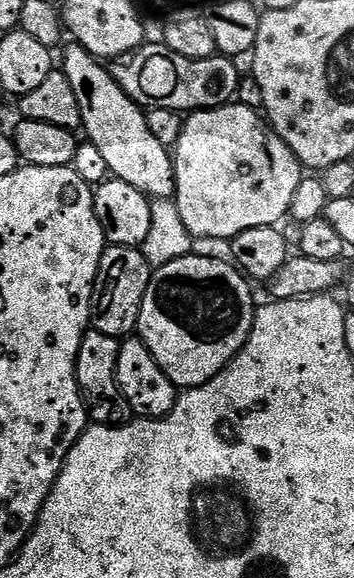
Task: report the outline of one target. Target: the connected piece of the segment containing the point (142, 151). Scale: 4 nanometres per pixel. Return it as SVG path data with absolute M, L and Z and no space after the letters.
M75 42L69 43L69 45L64 52L62 70L66 74L66 78L70 78L70 87L73 88L74 95L78 98L78 110L82 110L82 132L88 135L85 136L87 143L98 146L98 151L101 152L109 173L115 179L130 182L130 186L134 186L134 190L138 190L152 200L167 200L175 197L176 169L173 153L164 148L162 142L158 142L158 138L154 138L154 134L150 134L145 109L141 108L139 104L135 104L126 94L126 90L122 90L122 86L118 86L111 71L101 61L89 54L82 45Z

